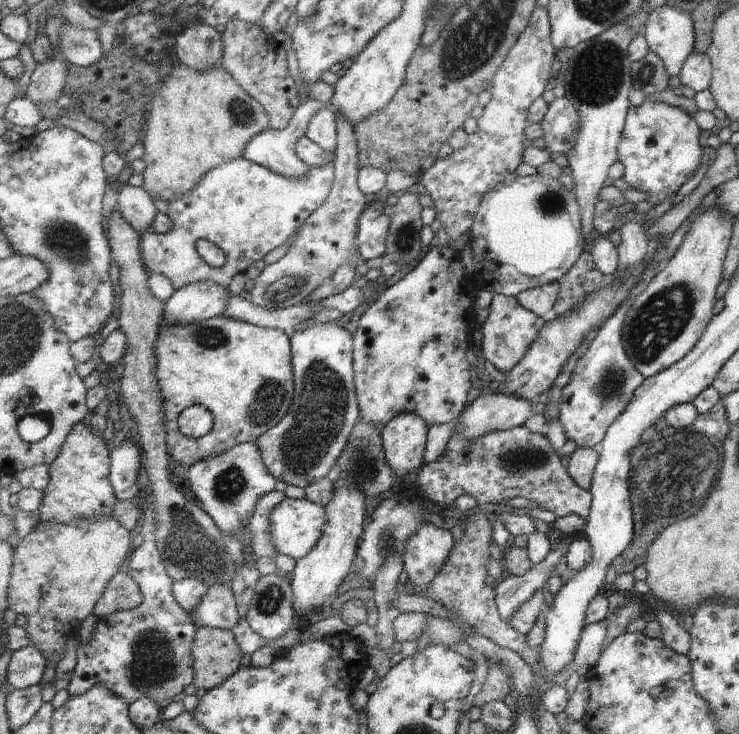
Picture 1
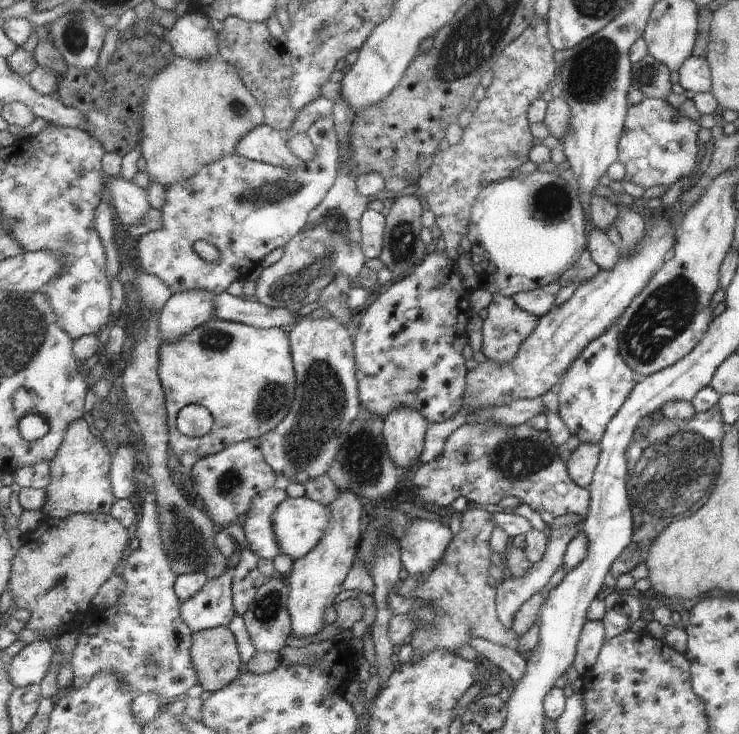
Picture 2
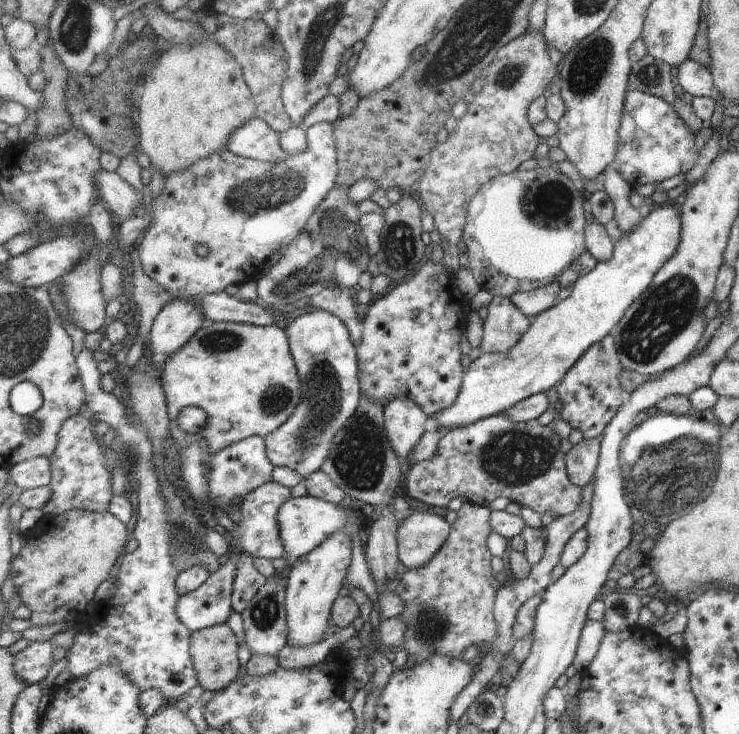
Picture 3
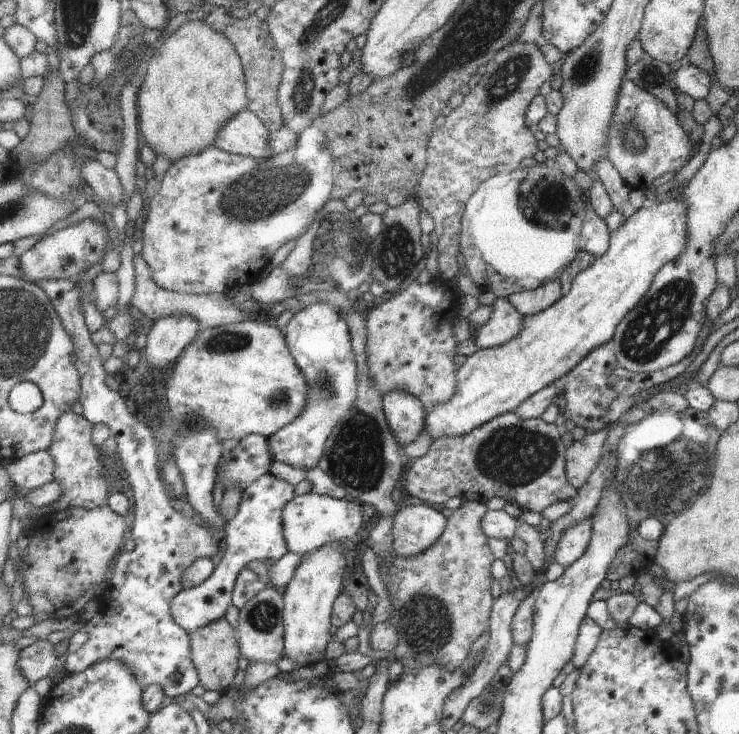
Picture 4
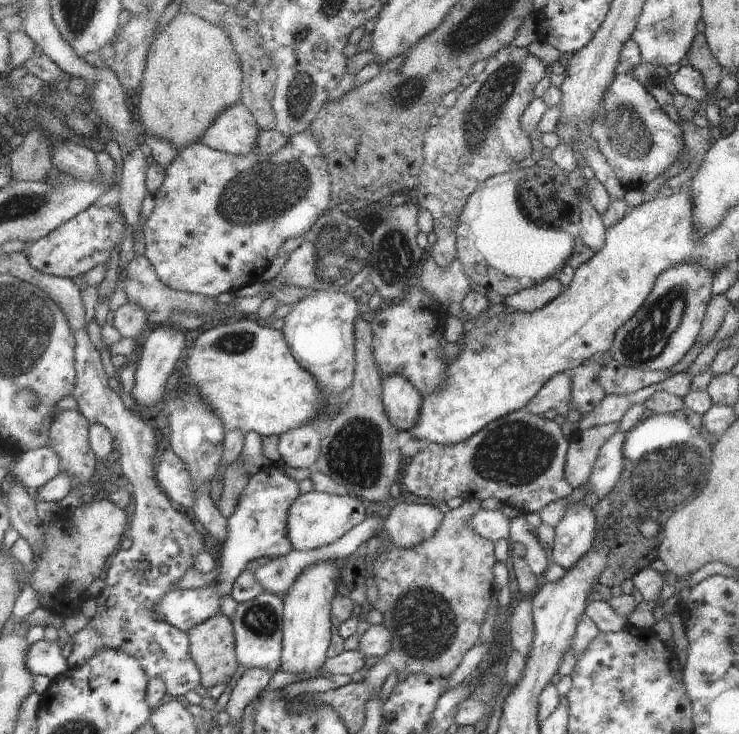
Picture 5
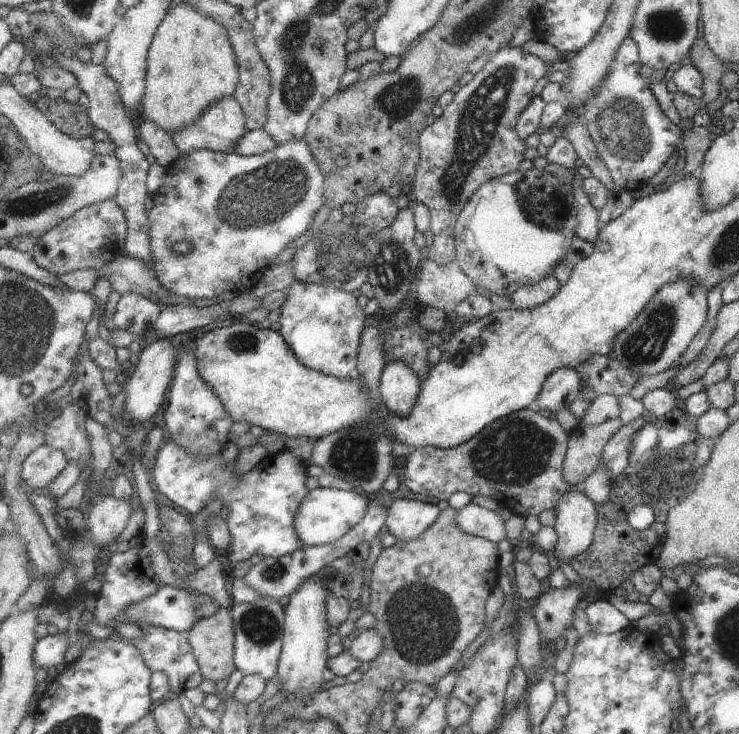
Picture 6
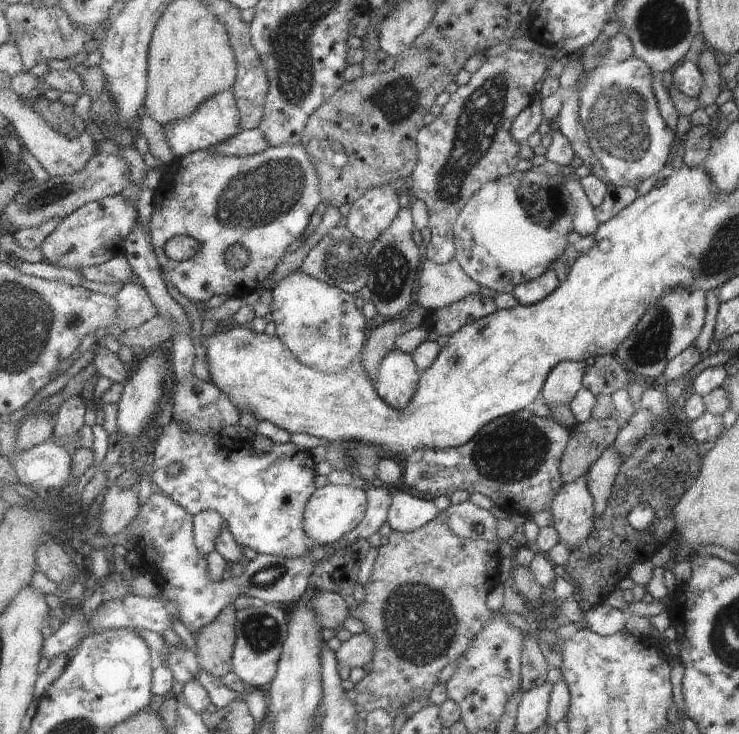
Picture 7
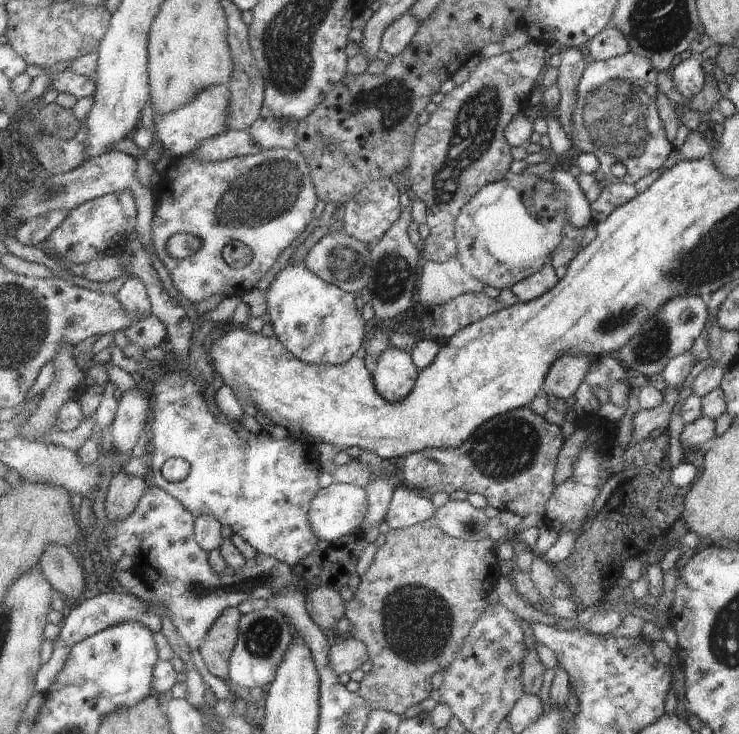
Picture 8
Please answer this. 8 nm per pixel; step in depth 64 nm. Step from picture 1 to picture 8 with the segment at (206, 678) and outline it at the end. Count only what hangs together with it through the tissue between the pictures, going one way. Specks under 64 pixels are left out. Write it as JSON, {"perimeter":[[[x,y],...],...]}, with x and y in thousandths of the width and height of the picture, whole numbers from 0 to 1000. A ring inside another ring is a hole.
{"perimeter":[[[321,827],[307,828],[300,834],[294,847],[280,861],[275,877],[269,883],[277,907],[286,918],[306,926],[311,914],[313,892],[322,876],[323,854],[327,834]]]}

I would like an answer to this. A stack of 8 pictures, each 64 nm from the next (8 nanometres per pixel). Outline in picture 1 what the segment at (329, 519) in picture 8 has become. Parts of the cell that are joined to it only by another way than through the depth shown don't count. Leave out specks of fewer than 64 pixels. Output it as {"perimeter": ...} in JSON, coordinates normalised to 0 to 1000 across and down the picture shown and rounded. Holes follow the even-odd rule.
{"perimeter":[[[387,678],[369,696],[365,704],[365,733],[378,756],[387,756],[402,764],[410,762],[433,738],[441,717],[441,692],[410,678]]]}

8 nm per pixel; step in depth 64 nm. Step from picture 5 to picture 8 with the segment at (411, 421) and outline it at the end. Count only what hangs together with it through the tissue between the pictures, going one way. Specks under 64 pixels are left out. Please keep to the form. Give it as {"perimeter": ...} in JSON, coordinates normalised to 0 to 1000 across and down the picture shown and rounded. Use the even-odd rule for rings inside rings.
{"perimeter":[[[529,473],[509,496],[507,526],[518,542],[530,549],[543,548],[560,533],[568,505],[556,480]]]}

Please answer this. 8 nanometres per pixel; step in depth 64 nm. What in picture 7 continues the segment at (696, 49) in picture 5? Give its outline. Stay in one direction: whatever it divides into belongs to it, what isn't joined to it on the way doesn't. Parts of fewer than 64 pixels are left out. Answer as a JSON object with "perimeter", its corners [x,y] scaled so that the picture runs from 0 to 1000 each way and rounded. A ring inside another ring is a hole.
{"perimeter":[[[959,64],[953,65],[943,75],[940,90],[949,98],[949,106],[951,108],[942,134],[950,147],[962,151],[965,150],[965,139],[968,139],[968,134],[973,128],[977,106],[973,102],[973,89],[968,83],[965,69]]]}

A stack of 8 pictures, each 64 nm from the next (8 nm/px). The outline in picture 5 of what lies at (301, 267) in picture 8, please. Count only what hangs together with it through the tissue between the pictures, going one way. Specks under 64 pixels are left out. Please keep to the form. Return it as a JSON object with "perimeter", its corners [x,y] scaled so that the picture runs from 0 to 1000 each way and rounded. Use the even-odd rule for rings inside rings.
{"perimeter":[[[419,395],[415,398],[415,403],[410,403],[405,411],[395,414],[392,425],[384,432],[384,446],[380,451],[387,458],[388,469],[396,478],[399,490],[405,493],[405,499],[410,499],[415,507],[421,507],[429,515],[429,520],[440,537],[440,545],[445,545],[445,550],[442,550],[445,559],[442,559],[440,569],[429,569],[421,578],[407,578],[407,583],[396,583],[376,595],[375,613],[380,627],[390,635],[410,639],[424,638],[424,632],[428,635],[436,619],[437,583],[460,563],[459,559],[453,559],[453,556],[459,556],[459,548],[468,548],[475,540],[484,499],[480,480],[480,439],[483,439],[483,433],[487,433],[488,422],[486,422],[486,411],[483,410],[482,405],[476,401],[467,401],[467,398]]]}

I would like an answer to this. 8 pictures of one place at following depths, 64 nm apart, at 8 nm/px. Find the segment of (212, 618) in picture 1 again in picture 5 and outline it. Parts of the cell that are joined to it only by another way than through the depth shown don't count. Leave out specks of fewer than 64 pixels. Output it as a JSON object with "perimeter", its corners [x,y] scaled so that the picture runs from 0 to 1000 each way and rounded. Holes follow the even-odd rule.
{"perimeter":[[[371,629],[353,638],[350,646],[338,649],[337,657],[323,676],[323,687],[318,700],[309,706],[309,730],[300,744],[299,766],[291,782],[291,790],[277,801],[240,802],[226,807],[212,823],[210,834],[246,860],[257,860],[264,853],[280,847],[298,834],[296,817],[314,808],[322,785],[333,777],[334,768],[348,760],[365,763],[388,757],[398,749],[391,732],[391,692],[407,676],[407,659],[394,651],[383,638],[372,635]]]}

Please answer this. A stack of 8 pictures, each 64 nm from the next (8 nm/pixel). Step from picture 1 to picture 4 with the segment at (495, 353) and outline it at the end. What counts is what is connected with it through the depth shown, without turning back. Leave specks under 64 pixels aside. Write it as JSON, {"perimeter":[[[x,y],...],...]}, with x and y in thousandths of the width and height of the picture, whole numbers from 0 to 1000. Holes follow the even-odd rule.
{"perimeter":[[[670,406],[664,414],[662,435],[647,447],[645,455],[640,459],[643,471],[660,475],[689,466],[694,458],[702,455],[708,432],[685,406]]]}

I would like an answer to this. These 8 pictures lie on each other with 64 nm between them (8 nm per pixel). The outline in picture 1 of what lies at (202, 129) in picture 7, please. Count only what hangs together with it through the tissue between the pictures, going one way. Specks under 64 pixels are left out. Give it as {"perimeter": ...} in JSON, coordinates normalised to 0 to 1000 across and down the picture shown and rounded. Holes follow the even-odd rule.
{"perimeter":[[[424,135],[410,139],[410,142],[402,147],[402,153],[399,153],[398,161],[394,162],[392,170],[388,174],[367,174],[367,177],[359,177],[359,180],[348,183],[348,185],[334,196],[334,202],[332,202],[332,207],[329,207],[329,214],[346,221],[350,226],[359,226],[359,229],[380,237],[380,240],[386,240],[386,243],[407,243],[407,240],[413,240],[421,229],[417,223],[413,223],[413,219],[405,213],[405,207],[402,207],[402,193],[415,183],[418,169],[421,169],[421,161],[432,153],[432,147],[434,147],[434,150],[437,150],[437,147],[445,147],[445,150],[451,151],[451,142],[448,142],[448,138],[432,139]]]}

